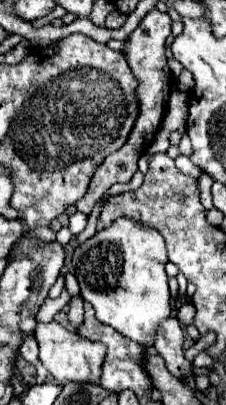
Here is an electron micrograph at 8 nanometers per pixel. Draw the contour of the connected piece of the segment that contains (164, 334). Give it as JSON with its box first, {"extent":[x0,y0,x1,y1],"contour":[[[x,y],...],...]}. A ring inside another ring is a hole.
{"extent":[154,318,194,380],"contour":[[[168,318],[160,324],[154,348],[166,360],[168,370],[176,378],[184,378],[184,380],[194,378],[192,362],[186,360],[184,348],[182,348],[182,326],[176,318]]]}

